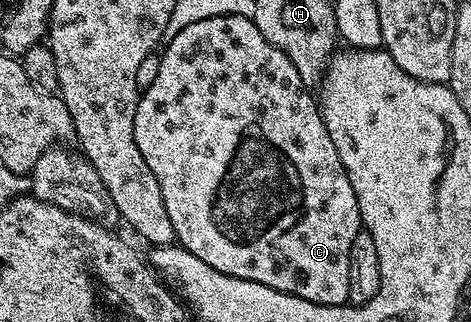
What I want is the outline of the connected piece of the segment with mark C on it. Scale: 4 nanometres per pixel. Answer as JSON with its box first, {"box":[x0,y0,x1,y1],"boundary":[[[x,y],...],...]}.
{"box":[135,16,361,306],"boundary":[[[215,16],[187,24],[183,32],[168,39],[164,47],[165,55],[157,66],[157,75],[149,82],[149,87],[140,91],[135,112],[135,144],[147,160],[147,168],[155,172],[159,180],[159,192],[163,192],[163,204],[167,204],[167,216],[171,216],[171,228],[175,228],[175,239],[181,247],[203,260],[220,274],[235,276],[239,280],[251,280],[267,288],[275,288],[284,294],[299,296],[324,306],[344,306],[349,302],[349,253],[351,240],[361,231],[361,213],[351,180],[335,152],[335,144],[321,118],[318,99],[311,95],[310,87],[299,80],[295,64],[275,44],[271,44],[259,32],[252,18],[235,16]]]}

